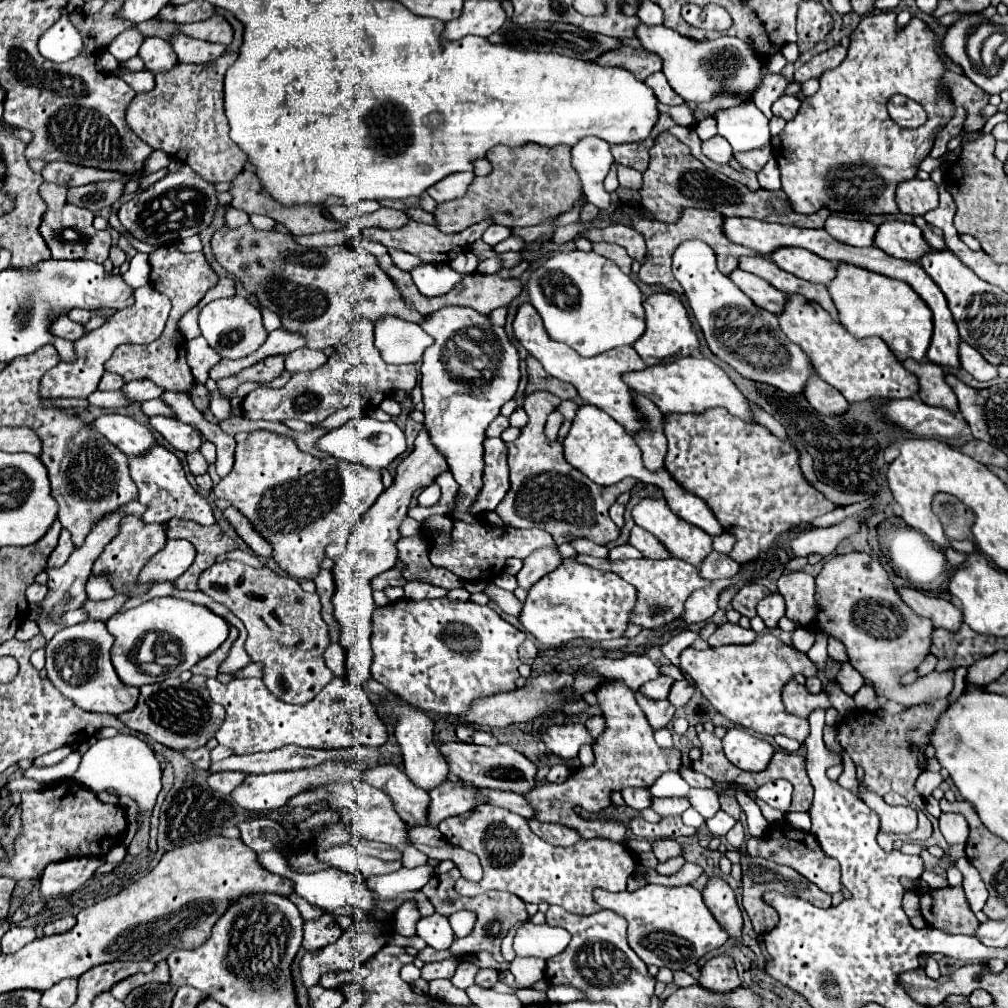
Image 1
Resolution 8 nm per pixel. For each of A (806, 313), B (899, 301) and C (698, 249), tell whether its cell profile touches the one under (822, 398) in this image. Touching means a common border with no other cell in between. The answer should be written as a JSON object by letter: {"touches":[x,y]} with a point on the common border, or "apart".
{"A":{"touches":[833,387]},"B":"apart","C":{"touches":[807,383]}}

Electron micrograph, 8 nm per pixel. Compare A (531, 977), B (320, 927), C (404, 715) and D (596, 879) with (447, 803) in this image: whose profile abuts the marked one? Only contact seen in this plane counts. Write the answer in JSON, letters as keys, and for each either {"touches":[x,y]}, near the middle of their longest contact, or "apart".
{"A":"apart","B":"apart","C":{"touches":[439,785]},"D":{"touches":[463,813]}}

